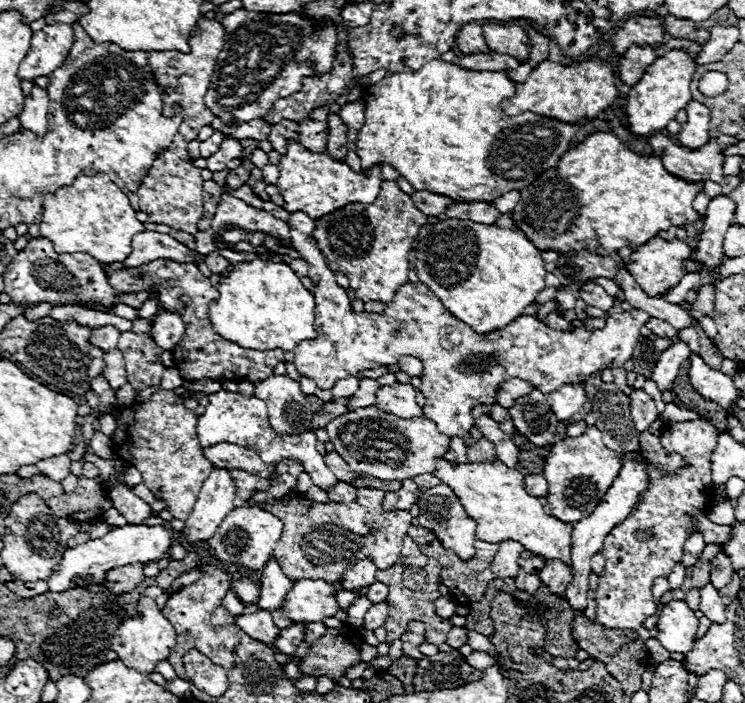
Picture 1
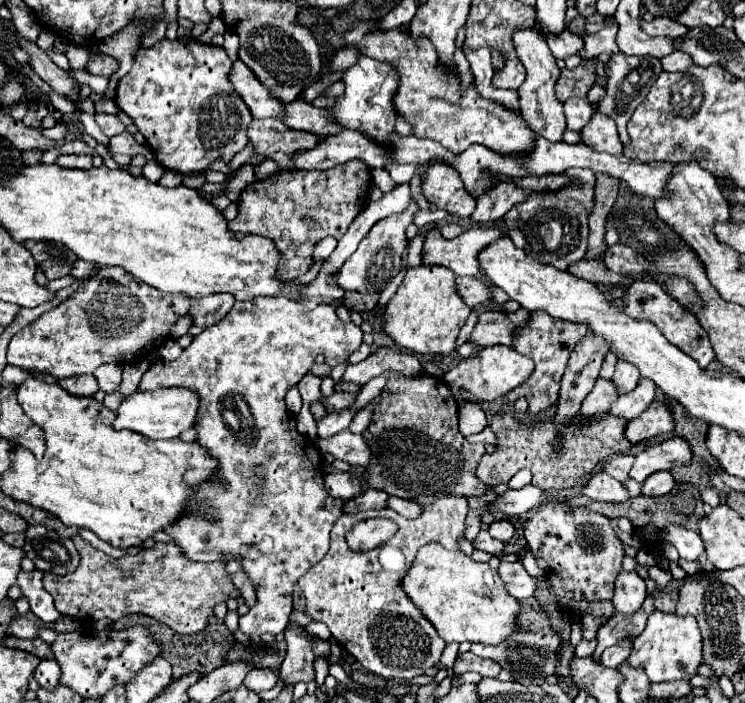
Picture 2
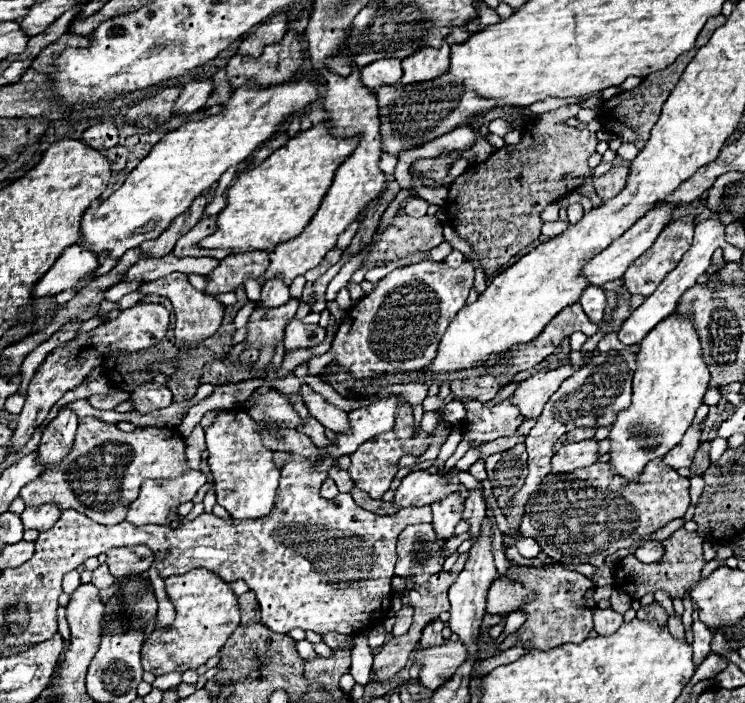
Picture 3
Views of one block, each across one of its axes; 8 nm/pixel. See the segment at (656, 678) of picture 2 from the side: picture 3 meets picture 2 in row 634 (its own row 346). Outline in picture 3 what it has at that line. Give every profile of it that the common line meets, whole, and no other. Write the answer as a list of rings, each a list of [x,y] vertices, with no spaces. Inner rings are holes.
[[[674,312],[658,326],[654,326],[636,352],[636,372],[632,382],[632,404],[622,410],[612,424],[612,470],[626,480],[634,480],[642,468],[654,460],[666,456],[692,426],[698,406],[708,390],[710,372],[702,358],[700,340],[690,316]]]

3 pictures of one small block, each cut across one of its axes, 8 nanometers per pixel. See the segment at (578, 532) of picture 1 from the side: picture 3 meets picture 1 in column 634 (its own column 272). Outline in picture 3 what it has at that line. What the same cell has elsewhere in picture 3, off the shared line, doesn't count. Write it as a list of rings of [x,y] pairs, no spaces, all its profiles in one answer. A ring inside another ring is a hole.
[[[222,412],[218,414],[218,420],[206,430],[206,444],[210,452],[208,466],[214,476],[218,504],[238,520],[262,518],[270,514],[280,480],[280,470],[272,462],[272,450],[262,444],[258,424],[246,412]]]

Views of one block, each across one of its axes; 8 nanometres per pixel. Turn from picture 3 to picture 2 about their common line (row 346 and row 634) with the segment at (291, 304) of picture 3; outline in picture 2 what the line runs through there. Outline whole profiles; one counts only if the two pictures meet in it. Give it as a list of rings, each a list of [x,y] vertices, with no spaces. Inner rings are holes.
[[[262,296],[254,298],[254,302],[236,302],[218,324],[204,328],[180,358],[172,362],[154,362],[140,380],[138,390],[142,392],[180,386],[200,396],[200,410],[194,422],[196,442],[218,460],[216,478],[194,486],[190,510],[164,532],[174,540],[182,554],[194,562],[228,562],[230,558],[236,558],[242,564],[242,570],[252,580],[258,596],[256,606],[252,606],[246,616],[240,616],[240,630],[248,636],[284,632],[292,612],[294,584],[328,552],[330,530],[342,516],[344,504],[342,498],[330,496],[324,488],[320,450],[310,438],[298,434],[296,420],[286,410],[284,394],[290,386],[300,382],[318,354],[322,354],[326,364],[334,368],[348,360],[360,344],[362,330],[352,322],[344,324],[336,316],[332,304],[302,310],[296,302]]]

